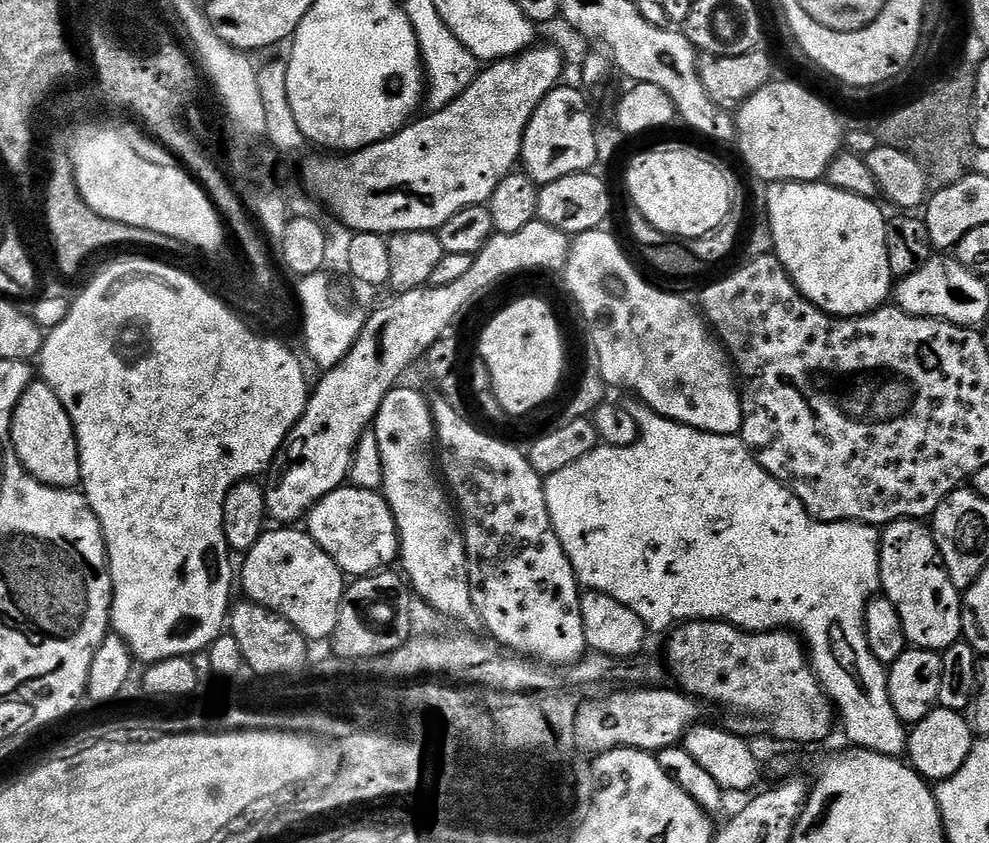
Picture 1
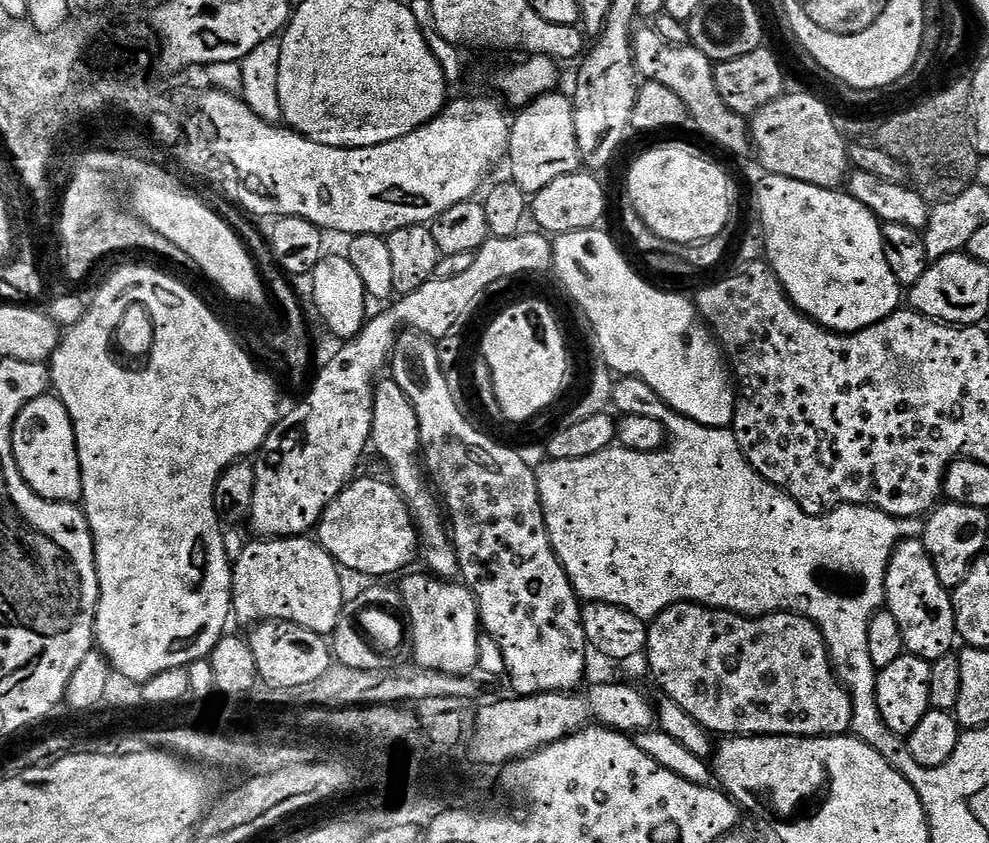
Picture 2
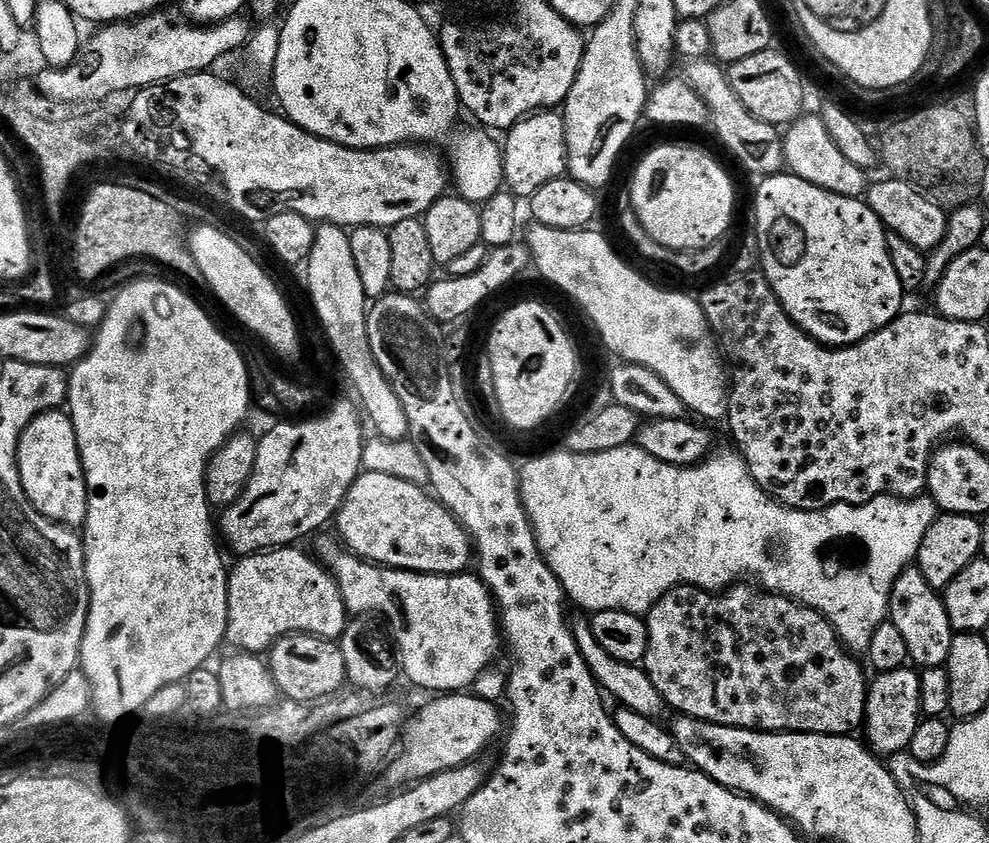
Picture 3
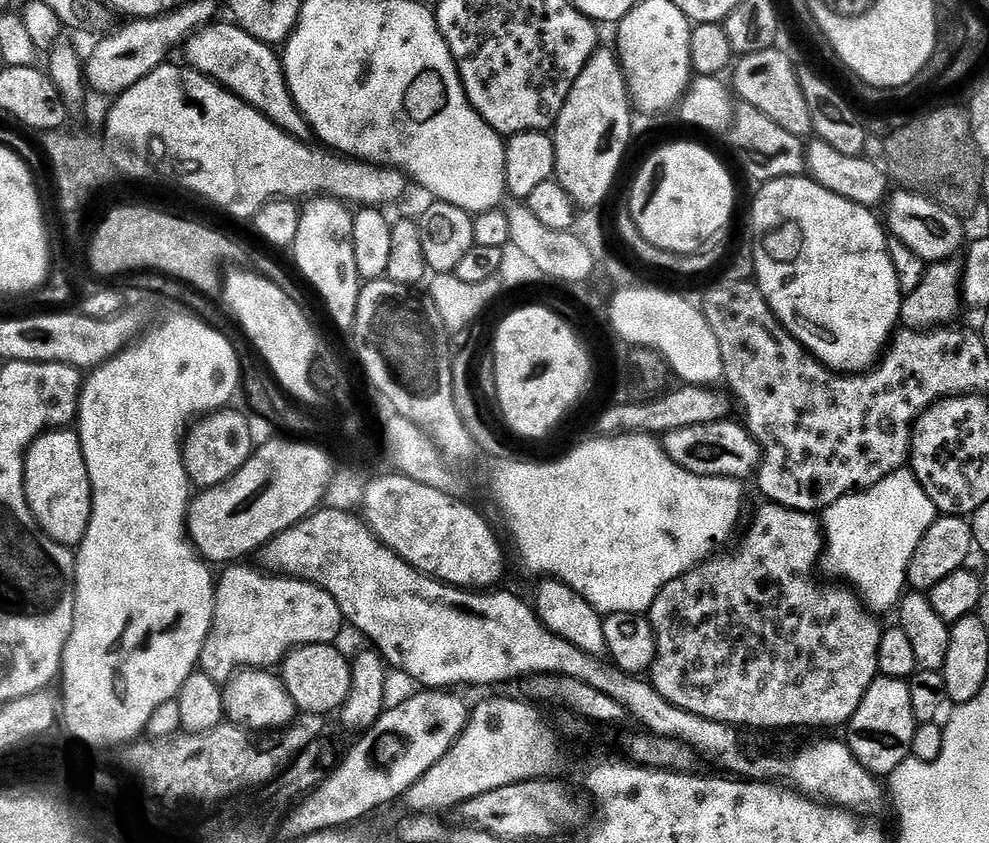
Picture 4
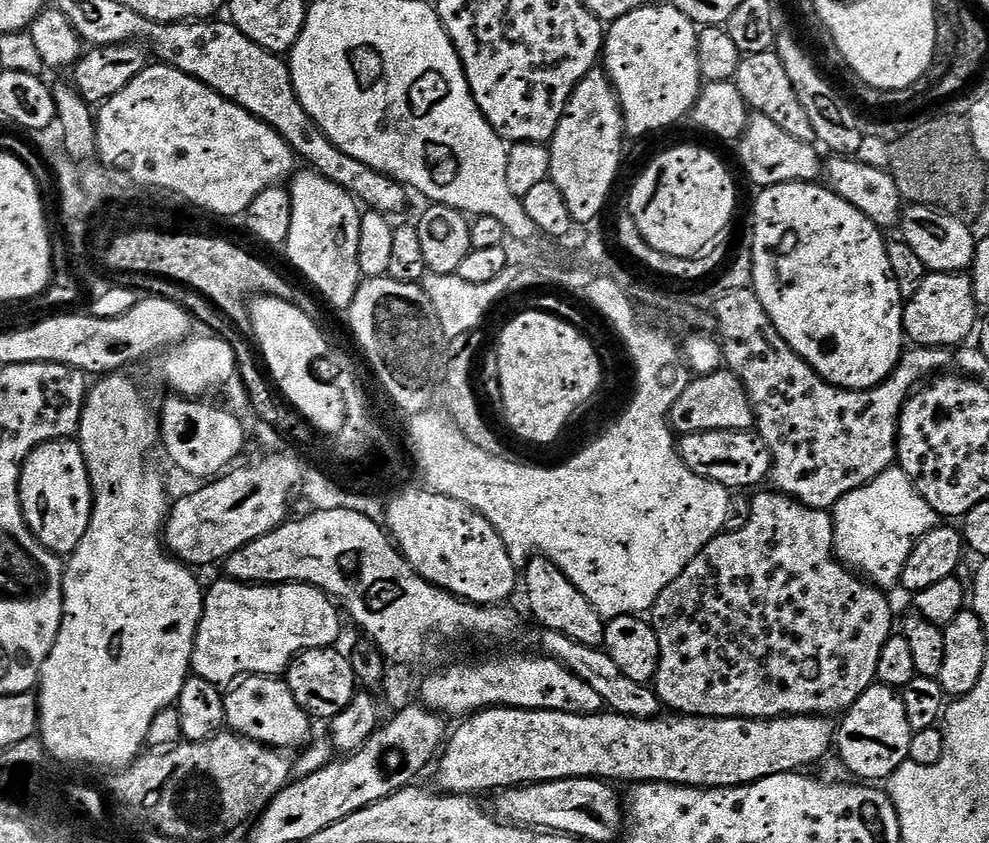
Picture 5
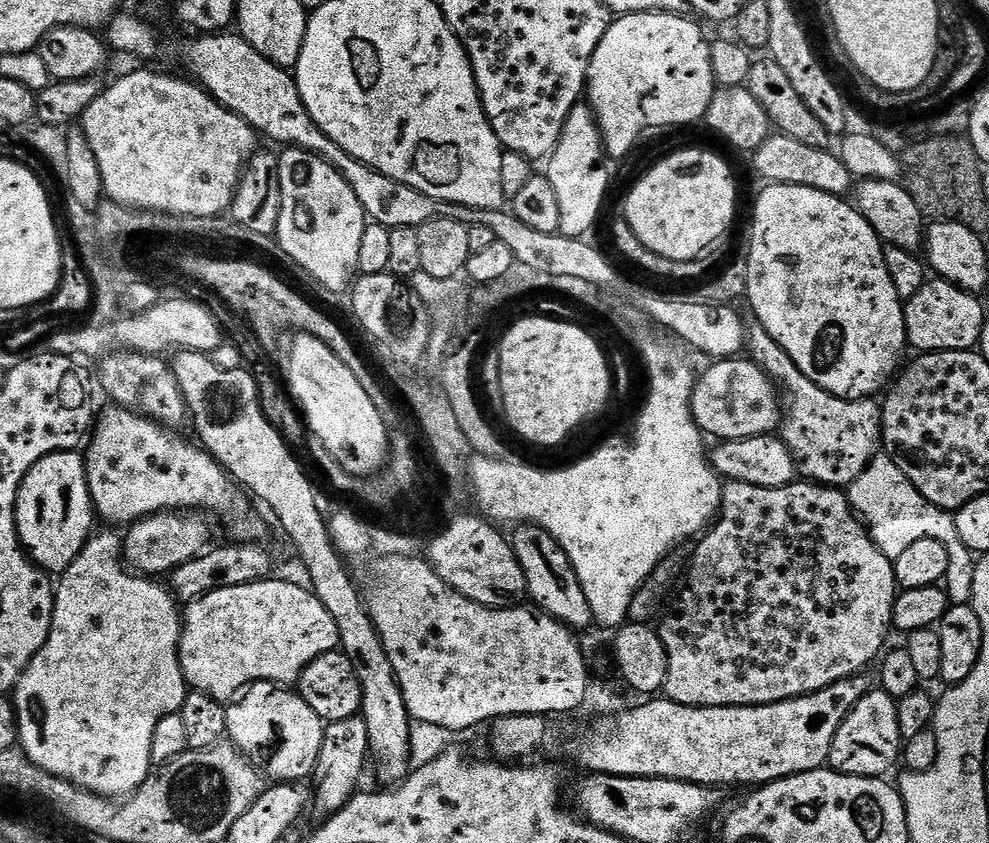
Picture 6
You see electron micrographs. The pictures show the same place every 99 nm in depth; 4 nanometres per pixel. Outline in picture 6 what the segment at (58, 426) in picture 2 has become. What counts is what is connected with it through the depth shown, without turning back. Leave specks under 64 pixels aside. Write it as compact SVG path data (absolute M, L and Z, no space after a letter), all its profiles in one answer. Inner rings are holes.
M76 450L50 454L25 474L16 495L20 545L31 556L32 563L49 574L65 572L94 532L94 509L84 462L85 457Z

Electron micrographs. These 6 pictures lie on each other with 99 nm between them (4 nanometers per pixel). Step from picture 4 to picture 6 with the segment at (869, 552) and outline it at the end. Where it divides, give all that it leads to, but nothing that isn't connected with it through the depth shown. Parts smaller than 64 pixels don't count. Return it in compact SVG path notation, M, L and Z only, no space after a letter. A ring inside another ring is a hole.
M877 454L868 465L868 469L848 485L846 495L856 515L872 535L878 550L882 550L882 554L886 554L886 558L893 562L902 558L904 551L922 538L934 538L949 546L960 544L955 515L922 498L922 494L918 494L910 478L906 478L906 474L902 474L902 470L894 466L887 454Z

